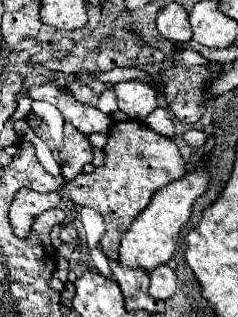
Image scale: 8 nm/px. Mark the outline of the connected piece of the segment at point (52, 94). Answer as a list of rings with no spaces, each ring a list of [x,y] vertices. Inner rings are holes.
[[[53,84],[35,86],[35,88],[31,88],[29,96],[33,100],[45,100],[45,102],[55,104],[59,108],[59,112],[63,114],[63,118],[83,134],[107,132],[113,122],[111,116],[101,114],[101,110],[97,110],[93,106],[81,104],[71,92],[63,92],[63,90],[59,90],[59,86],[53,86]]]

